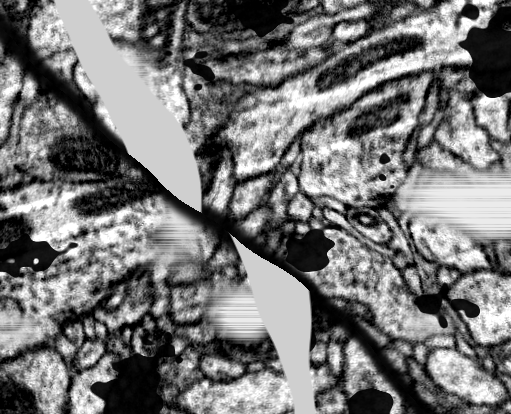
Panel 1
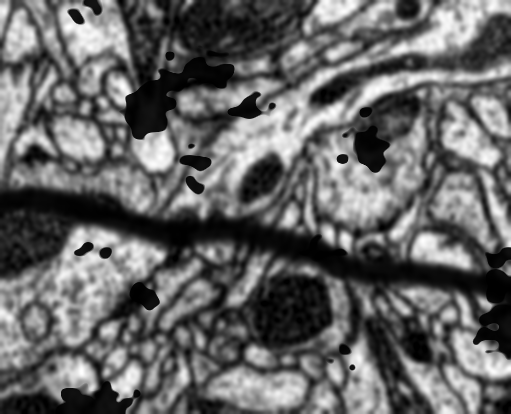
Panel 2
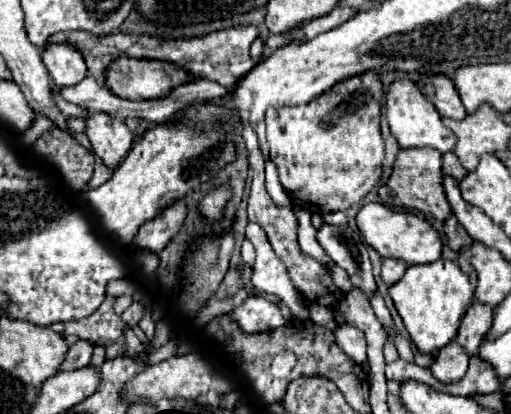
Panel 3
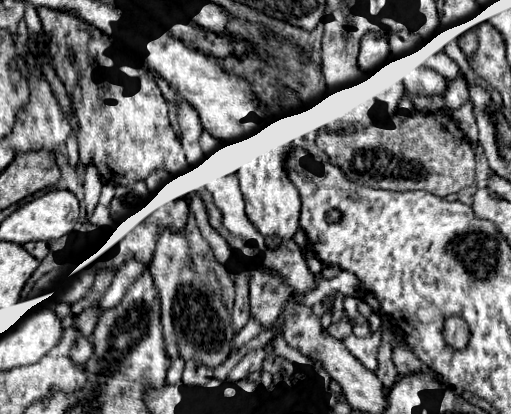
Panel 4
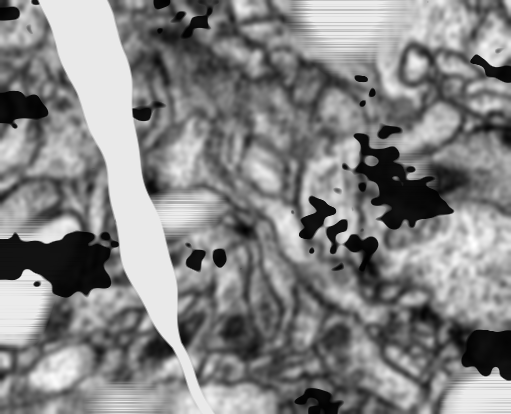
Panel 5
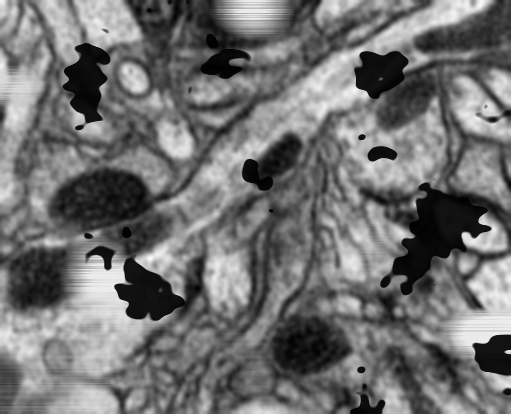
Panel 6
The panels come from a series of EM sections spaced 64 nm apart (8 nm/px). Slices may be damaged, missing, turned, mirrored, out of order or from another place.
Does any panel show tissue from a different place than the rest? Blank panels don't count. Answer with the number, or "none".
none

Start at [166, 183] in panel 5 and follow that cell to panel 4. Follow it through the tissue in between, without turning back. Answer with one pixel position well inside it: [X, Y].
[136, 129]

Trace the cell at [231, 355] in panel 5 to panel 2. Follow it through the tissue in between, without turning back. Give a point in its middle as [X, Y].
[310, 363]

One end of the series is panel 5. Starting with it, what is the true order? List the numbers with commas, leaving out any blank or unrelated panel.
5, 4, 1, 2, 6, 3

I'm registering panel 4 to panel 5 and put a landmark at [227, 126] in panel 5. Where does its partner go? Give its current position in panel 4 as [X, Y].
[170, 90]

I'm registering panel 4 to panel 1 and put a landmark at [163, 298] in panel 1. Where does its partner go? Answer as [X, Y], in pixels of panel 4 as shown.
[302, 297]

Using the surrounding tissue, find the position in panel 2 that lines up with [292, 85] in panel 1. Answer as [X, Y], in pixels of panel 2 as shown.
[280, 108]

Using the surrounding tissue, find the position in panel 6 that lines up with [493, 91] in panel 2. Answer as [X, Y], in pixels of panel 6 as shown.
[507, 64]

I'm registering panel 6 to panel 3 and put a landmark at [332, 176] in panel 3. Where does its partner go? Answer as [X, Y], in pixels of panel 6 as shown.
[404, 165]

